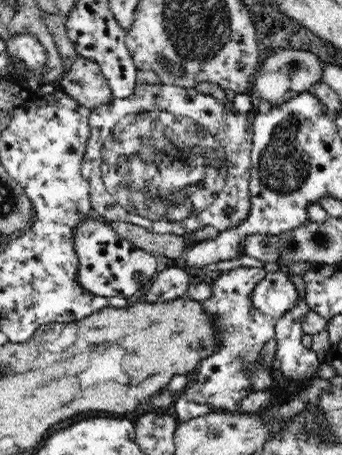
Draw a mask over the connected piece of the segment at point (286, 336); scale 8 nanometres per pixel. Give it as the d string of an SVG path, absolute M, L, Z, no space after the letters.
M300 299L293 310L277 319L274 337L277 347L271 370L281 372L285 379L310 380L325 363L325 354L319 355L301 342L302 323L309 310L306 302Z

